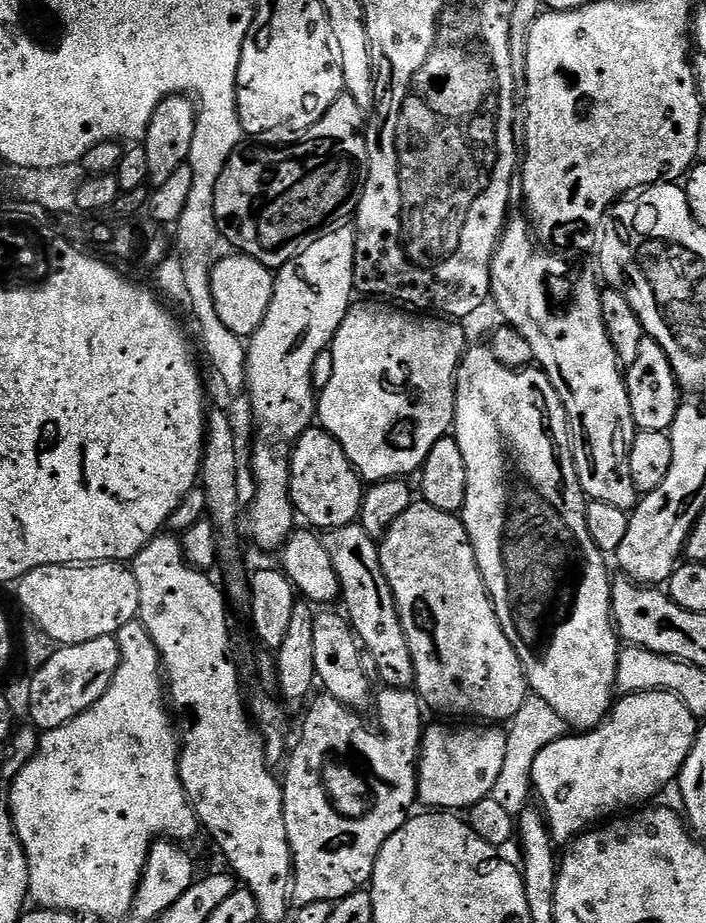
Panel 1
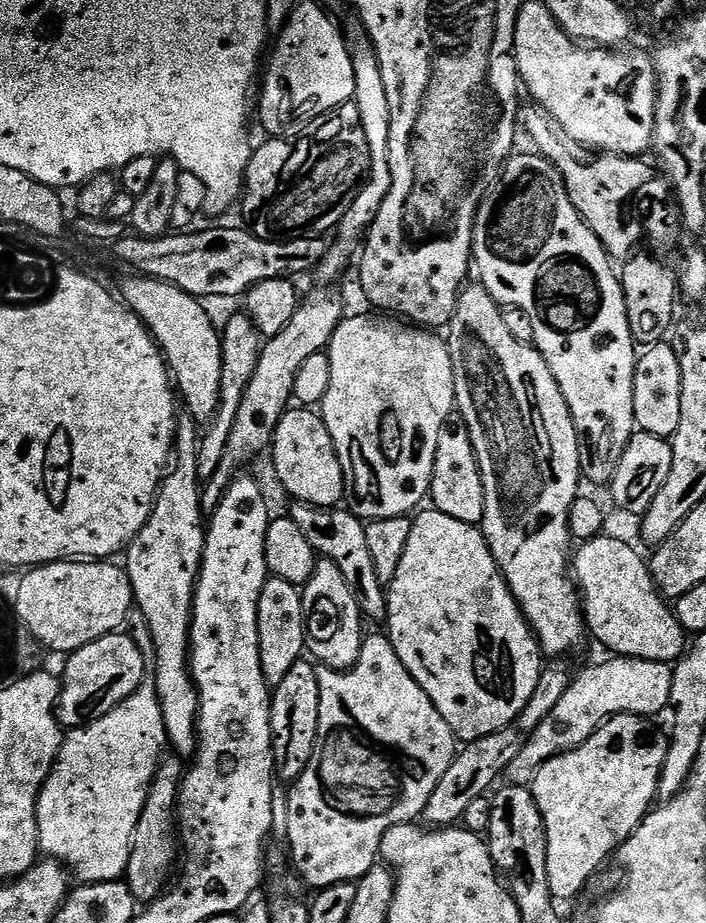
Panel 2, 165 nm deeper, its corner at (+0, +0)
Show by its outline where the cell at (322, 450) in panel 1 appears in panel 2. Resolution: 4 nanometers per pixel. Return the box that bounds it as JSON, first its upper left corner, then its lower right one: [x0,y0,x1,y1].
[270,406,344,508]

